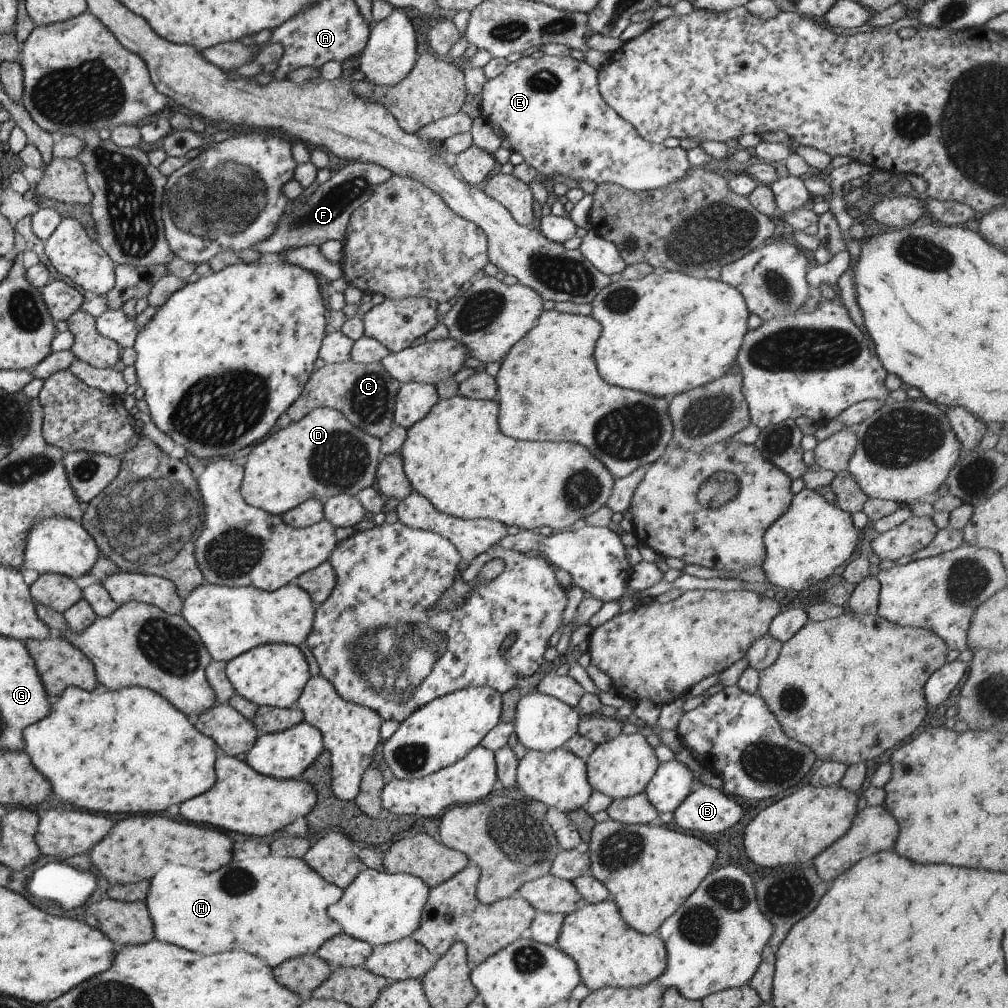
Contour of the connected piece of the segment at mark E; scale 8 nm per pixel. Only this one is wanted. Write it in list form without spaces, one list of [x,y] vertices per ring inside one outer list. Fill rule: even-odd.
[[[569,55],[522,57],[510,62],[495,78],[486,79],[480,91],[482,115],[491,126],[501,130],[509,150],[520,154],[525,164],[537,170],[537,179],[540,180],[561,174],[562,178],[570,178],[577,183],[589,179],[596,186],[613,183],[630,191],[649,191],[680,179],[691,167],[687,163],[686,150],[643,140],[631,124],[605,104],[598,91],[597,73],[588,63]]]

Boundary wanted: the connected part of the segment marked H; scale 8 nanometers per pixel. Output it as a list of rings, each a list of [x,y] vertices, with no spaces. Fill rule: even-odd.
[[[269,854],[261,860],[241,862],[241,886],[239,886],[239,862],[225,866],[217,872],[211,872],[205,878],[193,874],[189,868],[169,866],[151,878],[143,902],[152,920],[155,940],[175,944],[199,954],[225,952],[237,946],[237,950],[249,952],[273,968],[281,964],[285,958],[313,954],[325,940],[344,934],[343,928],[329,913],[332,904],[338,903],[341,895],[342,888],[325,884],[325,880],[321,880],[303,859]]]

